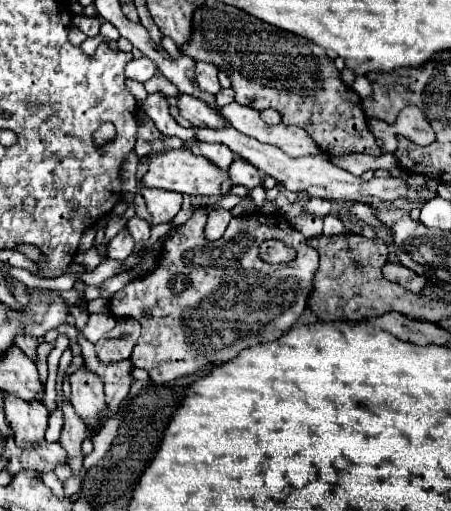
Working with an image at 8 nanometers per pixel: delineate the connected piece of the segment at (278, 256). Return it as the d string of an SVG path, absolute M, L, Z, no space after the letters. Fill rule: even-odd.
M264 241L260 245L260 259L266 263L282 263L294 259L294 249L286 247L282 241Z

